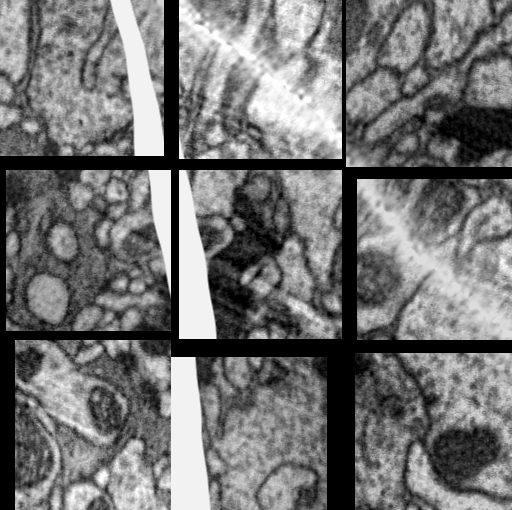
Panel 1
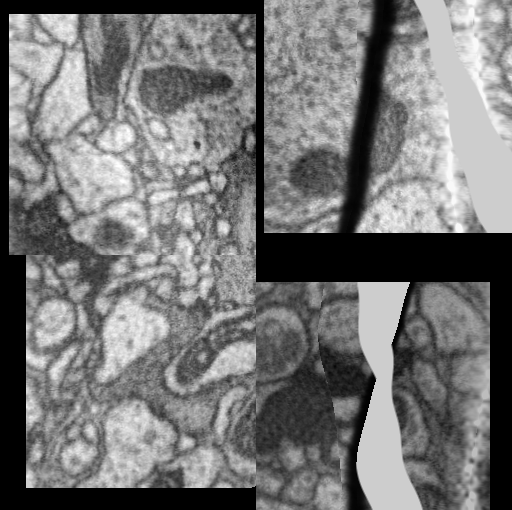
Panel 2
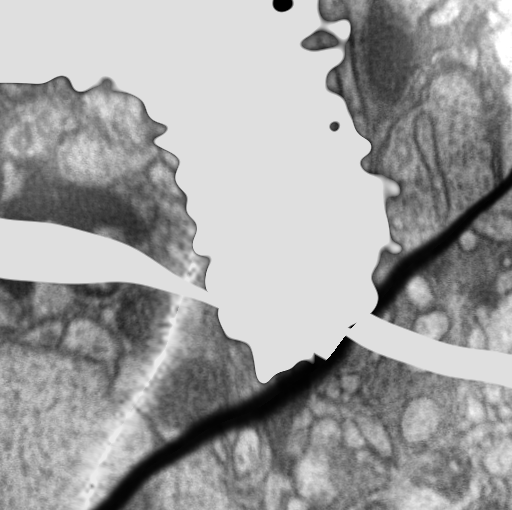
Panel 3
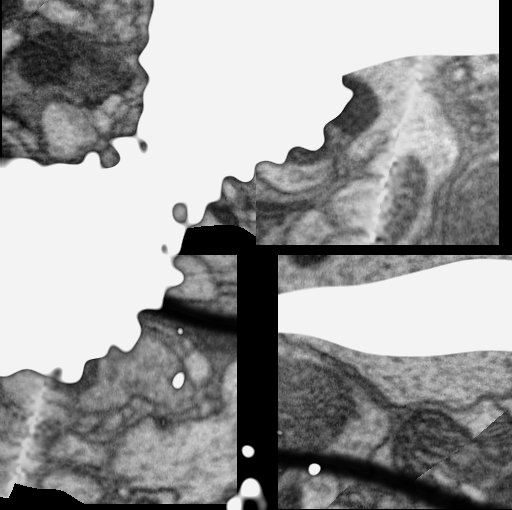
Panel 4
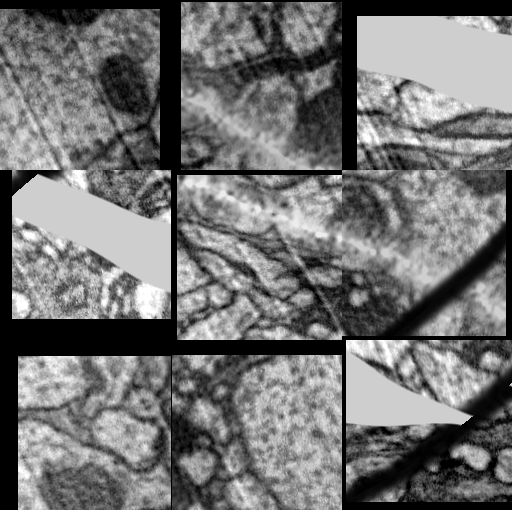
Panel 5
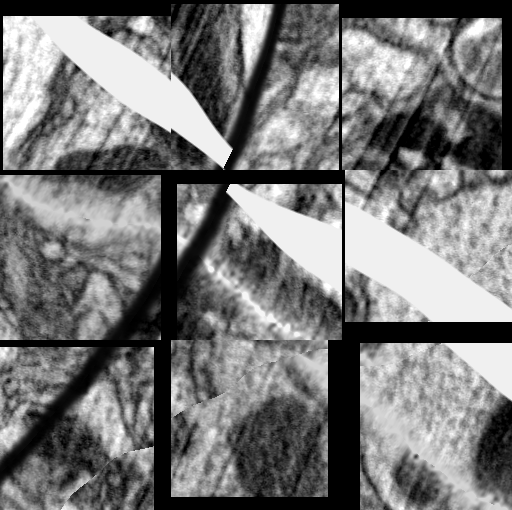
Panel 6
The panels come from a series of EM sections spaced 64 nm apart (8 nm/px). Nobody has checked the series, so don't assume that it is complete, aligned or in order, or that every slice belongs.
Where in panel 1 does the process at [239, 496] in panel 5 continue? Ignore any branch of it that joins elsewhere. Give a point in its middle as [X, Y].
[492, 218]

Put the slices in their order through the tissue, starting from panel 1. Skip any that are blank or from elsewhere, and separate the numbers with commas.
1, 3, 5, 2, 6, 4

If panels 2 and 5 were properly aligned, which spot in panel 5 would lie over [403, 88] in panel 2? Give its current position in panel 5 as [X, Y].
[454, 204]

